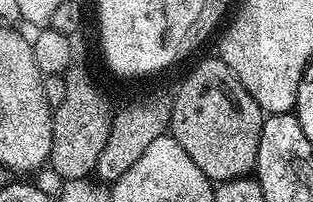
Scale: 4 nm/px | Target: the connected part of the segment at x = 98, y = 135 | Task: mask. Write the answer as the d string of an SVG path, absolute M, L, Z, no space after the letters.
M72 65L64 76L64 102L53 108L52 149L48 160L49 170L59 175L59 180L85 179L93 176L98 169L100 153L108 142L112 106L106 95L90 80L90 75L79 65Z

